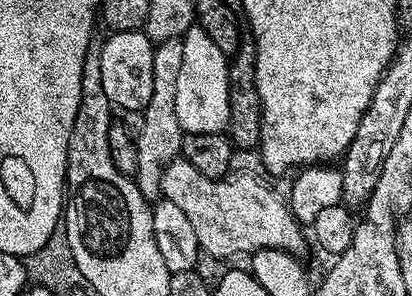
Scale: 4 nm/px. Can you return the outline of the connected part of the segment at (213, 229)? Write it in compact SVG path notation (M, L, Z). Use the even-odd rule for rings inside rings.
M177 158L165 164L160 190L163 199L174 202L180 209L186 212L186 218L190 218L194 226L194 234L198 234L198 242L205 253L212 256L240 256L243 252L253 254L260 248L281 248L282 251L299 253L299 248L304 244L305 229L296 221L292 209L283 199L280 200L260 180L252 176L229 175L227 178L211 180L204 176L190 162L183 158Z

